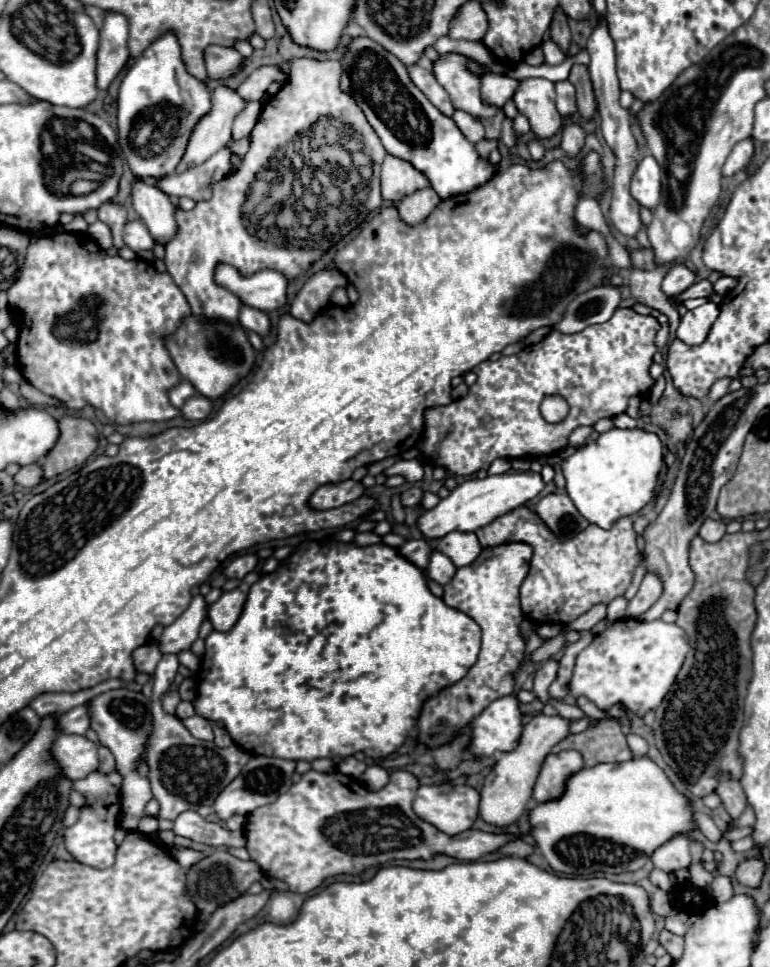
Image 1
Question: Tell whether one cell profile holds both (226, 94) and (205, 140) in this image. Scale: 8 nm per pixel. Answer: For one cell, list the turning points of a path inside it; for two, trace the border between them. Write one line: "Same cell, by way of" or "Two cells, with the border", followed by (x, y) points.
Same cell, by way of (220, 119)

